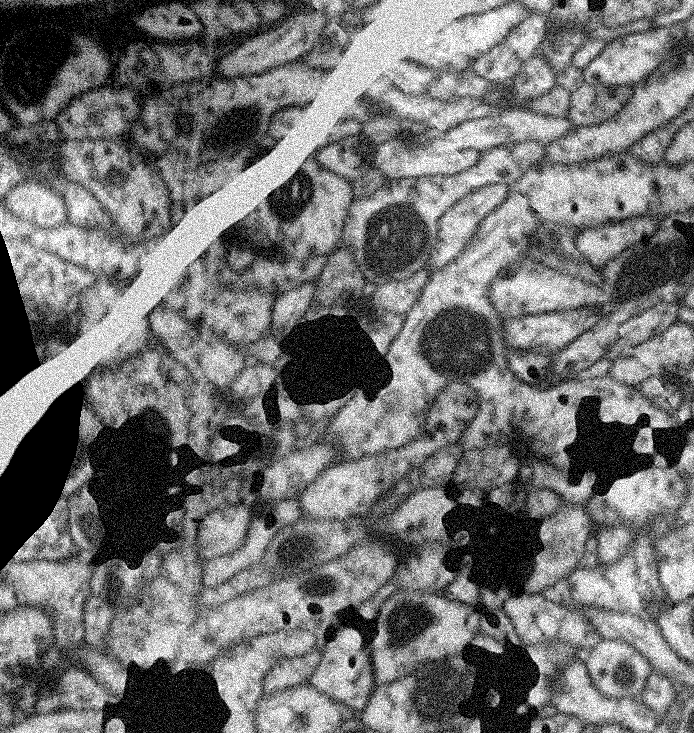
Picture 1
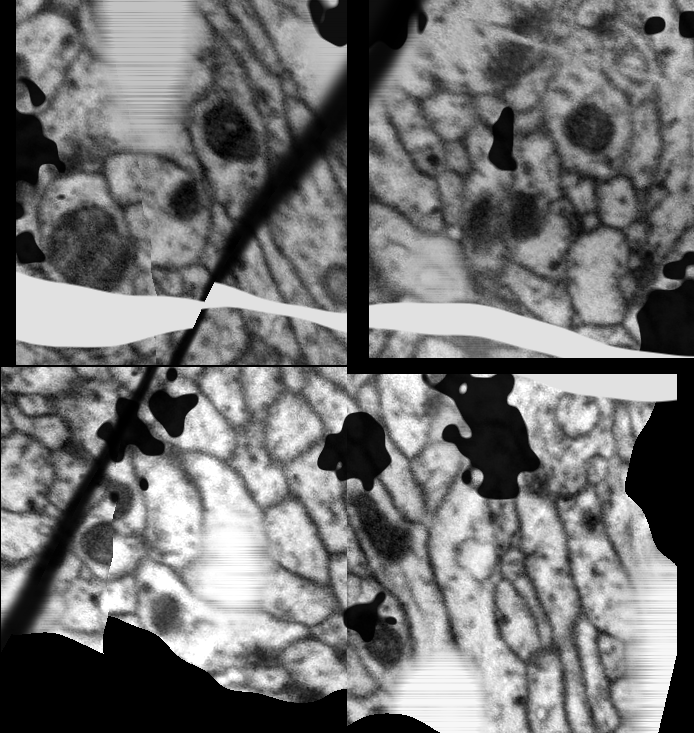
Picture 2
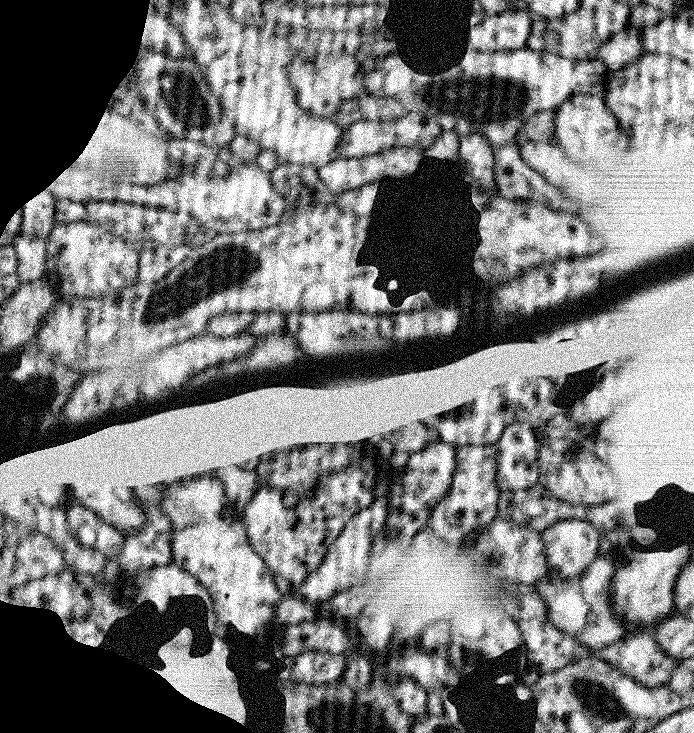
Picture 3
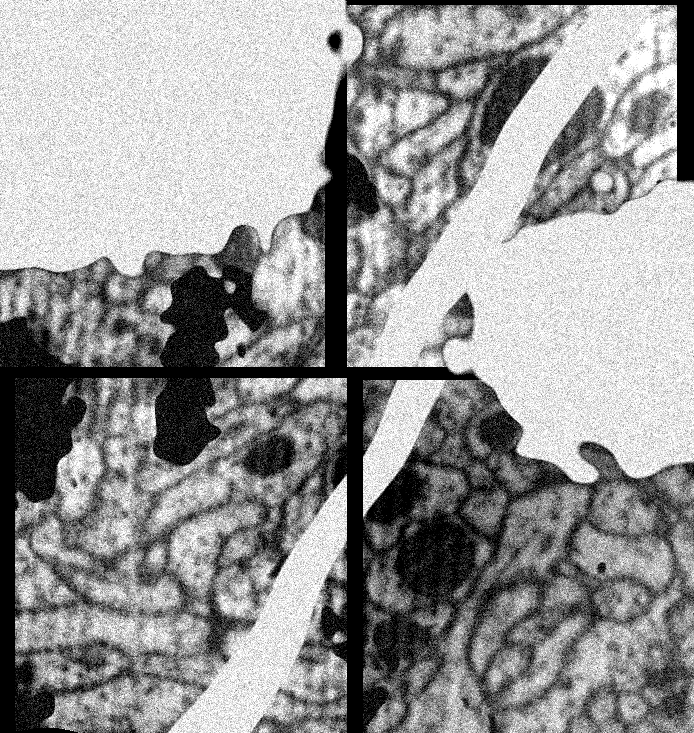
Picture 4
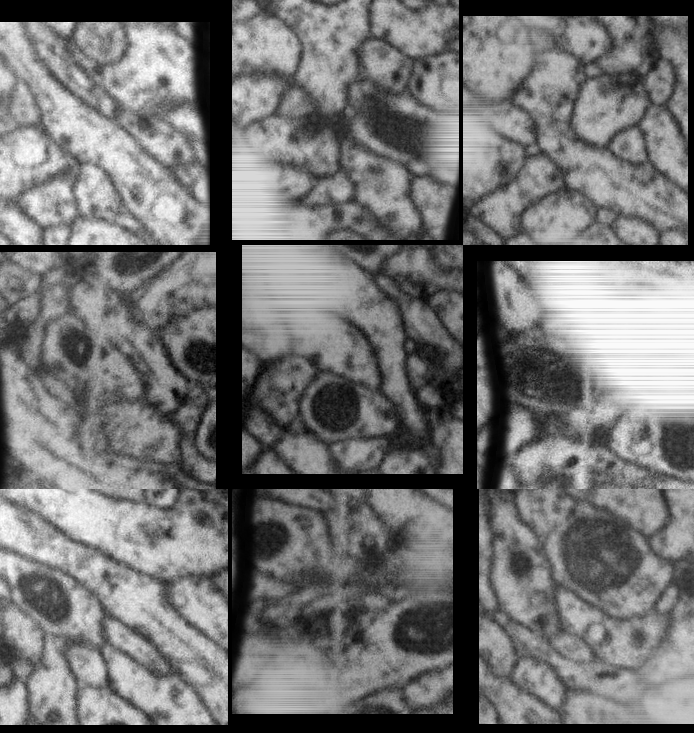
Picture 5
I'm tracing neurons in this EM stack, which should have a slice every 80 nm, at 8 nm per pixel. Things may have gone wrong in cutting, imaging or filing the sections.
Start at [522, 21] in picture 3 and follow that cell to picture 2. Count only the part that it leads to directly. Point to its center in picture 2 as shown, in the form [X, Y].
[546, 301]

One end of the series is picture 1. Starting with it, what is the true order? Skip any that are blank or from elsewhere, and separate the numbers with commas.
1, 4, 2, 5, 3

